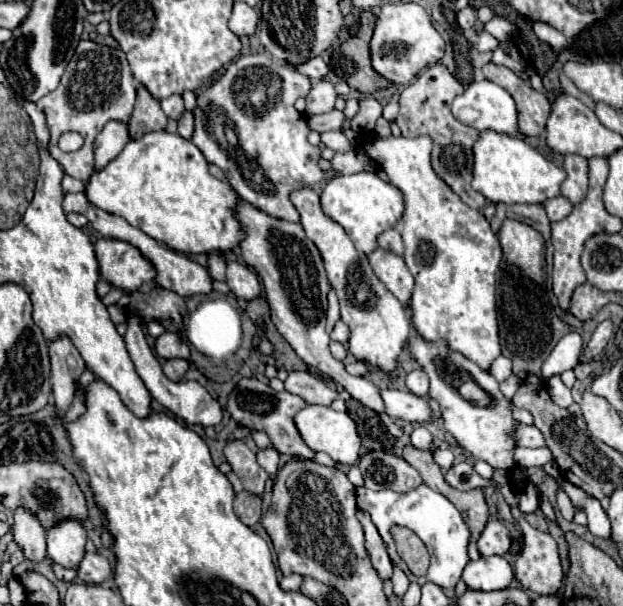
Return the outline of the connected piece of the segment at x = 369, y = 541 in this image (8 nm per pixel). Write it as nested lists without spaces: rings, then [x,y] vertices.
[[[361,509],[357,511],[357,519],[359,523],[363,525],[363,531],[365,531],[365,547],[369,551],[369,557],[371,557],[371,563],[373,567],[377,569],[379,577],[385,581],[385,579],[391,579],[391,573],[393,573],[393,565],[389,561],[389,555],[385,551],[385,543],[383,539],[379,537],[371,517],[367,513],[363,513]]]

